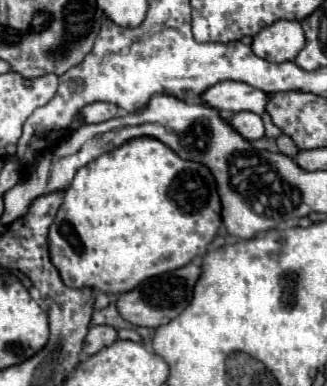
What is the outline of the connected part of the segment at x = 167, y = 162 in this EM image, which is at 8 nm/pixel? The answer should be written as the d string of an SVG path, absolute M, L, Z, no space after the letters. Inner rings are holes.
M137 137L137 139L131 139L131 141L123 143L121 147L113 149L113 151L109 151L109 153L99 155L95 161L87 163L85 167L81 167L75 173L75 177L73 177L73 181L71 181L67 193L65 193L65 199L63 199L63 203L61 203L53 223L49 227L49 253L51 253L53 265L59 269L61 279L67 287L93 287L93 289L99 289L107 295L117 295L117 293L125 293L125 291L135 289L141 281L145 281L149 277L185 267L197 255L205 255L207 245L217 235L219 225L221 225L221 201L219 201L219 195L217 195L217 187L215 187L215 179L213 179L211 171L201 163L193 163L193 161L185 161L185 159L177 157L177 153L173 153L159 139Z

